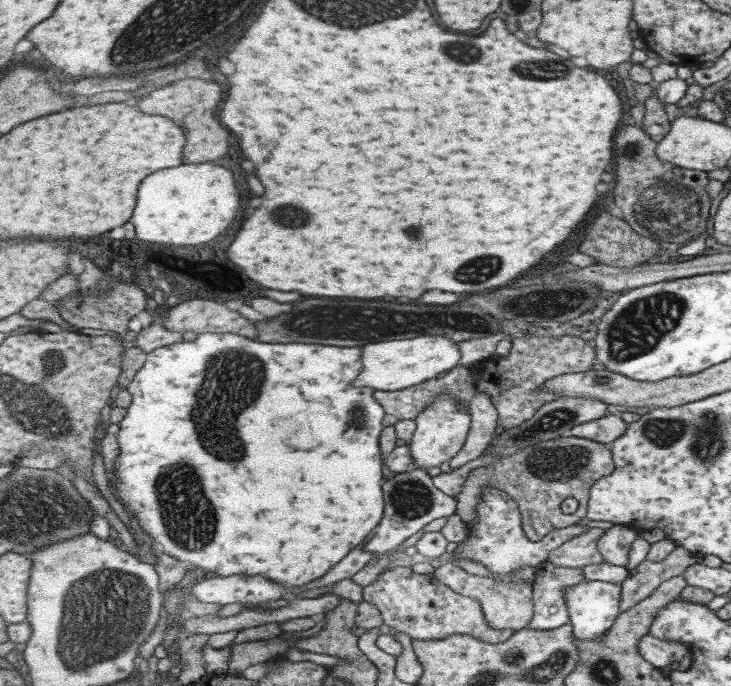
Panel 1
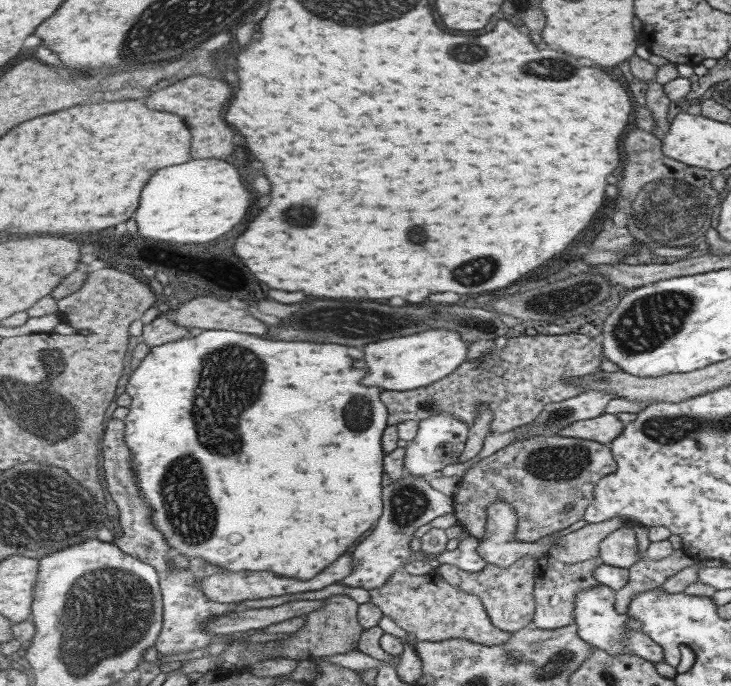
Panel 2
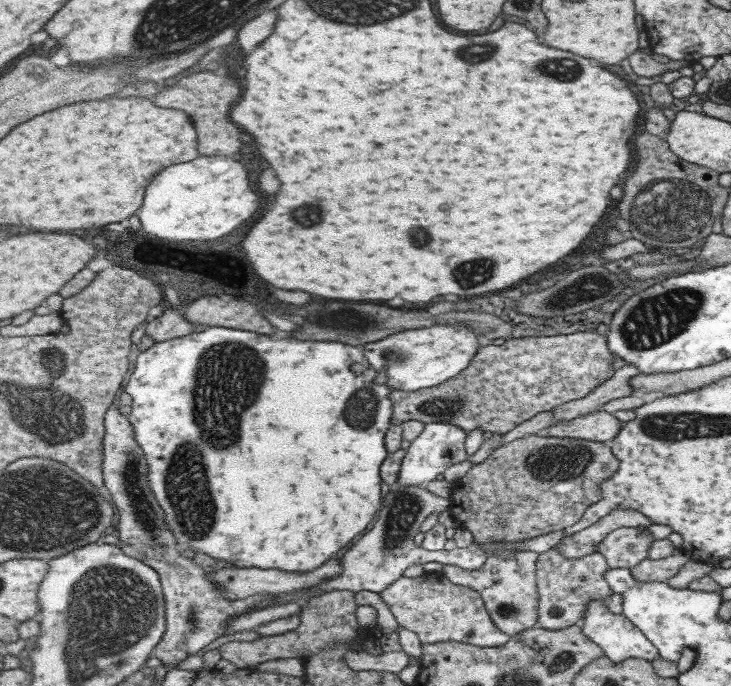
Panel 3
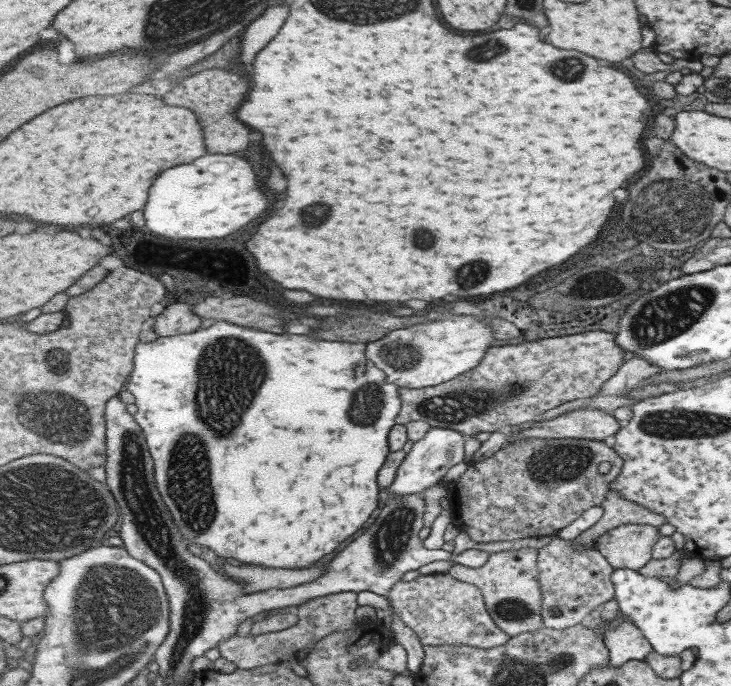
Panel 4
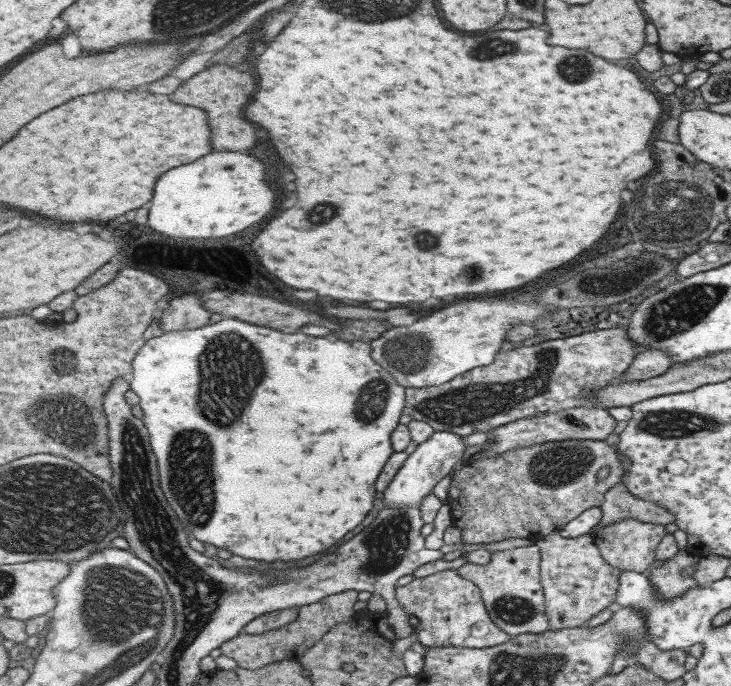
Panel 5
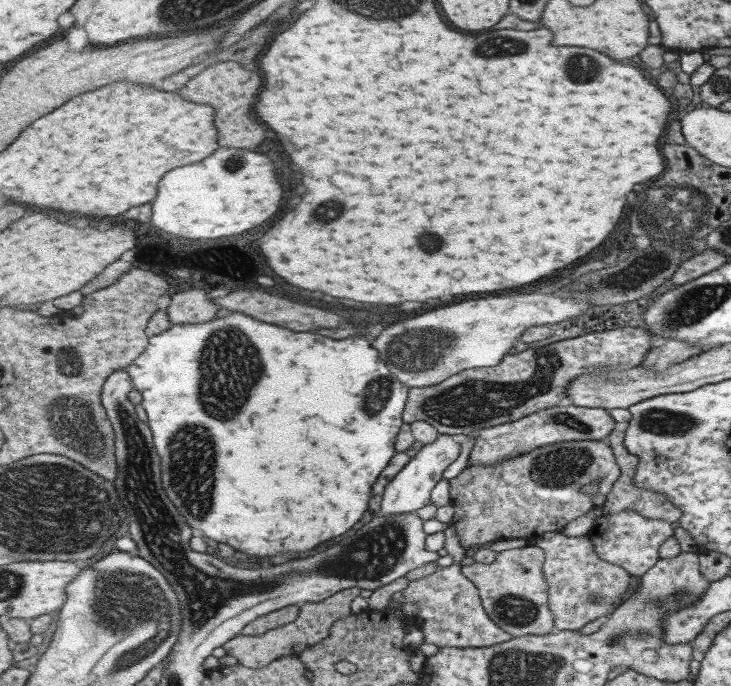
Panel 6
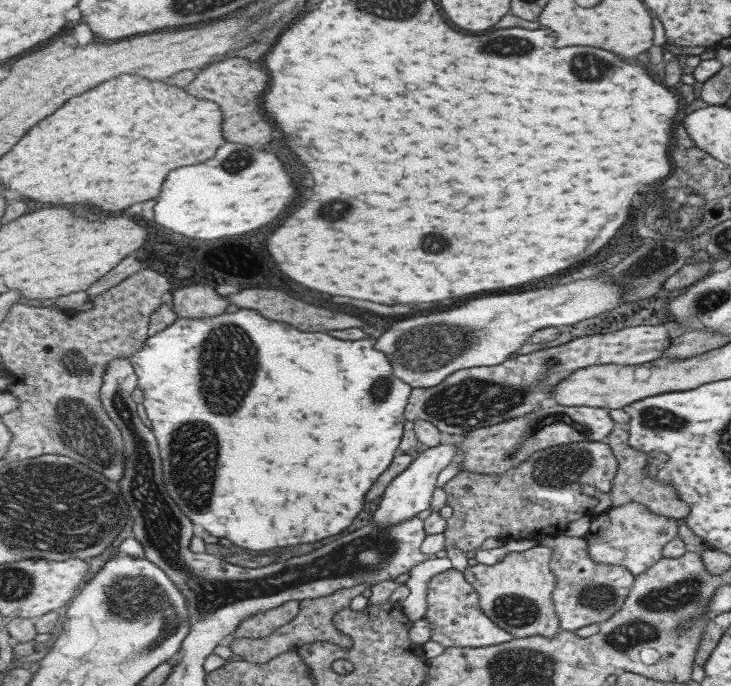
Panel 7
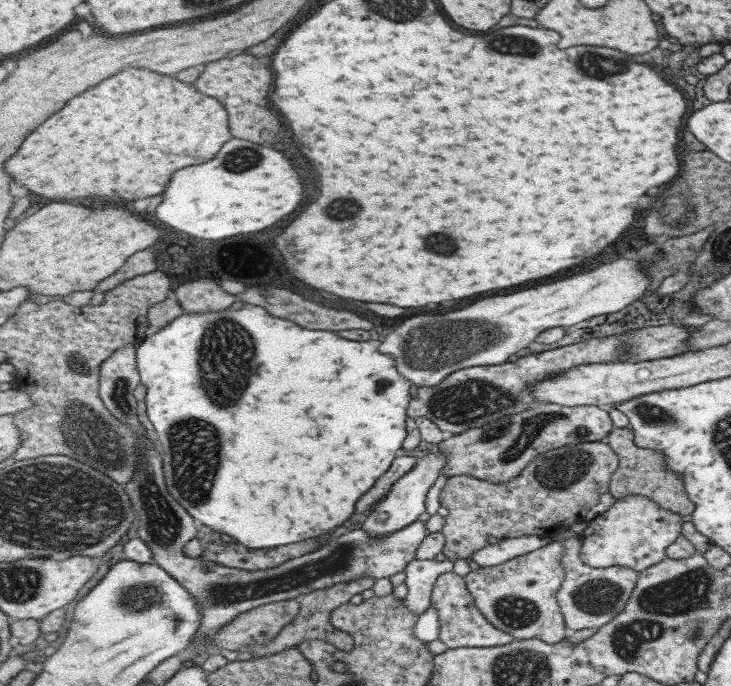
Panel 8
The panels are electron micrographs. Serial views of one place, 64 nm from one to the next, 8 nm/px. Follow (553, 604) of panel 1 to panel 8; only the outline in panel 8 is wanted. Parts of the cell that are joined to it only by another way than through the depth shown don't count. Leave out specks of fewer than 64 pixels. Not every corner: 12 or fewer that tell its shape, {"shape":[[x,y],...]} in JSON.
{"shape":[[581,539],[563,540],[559,604],[571,631],[599,629],[626,608],[638,572],[595,568]]}

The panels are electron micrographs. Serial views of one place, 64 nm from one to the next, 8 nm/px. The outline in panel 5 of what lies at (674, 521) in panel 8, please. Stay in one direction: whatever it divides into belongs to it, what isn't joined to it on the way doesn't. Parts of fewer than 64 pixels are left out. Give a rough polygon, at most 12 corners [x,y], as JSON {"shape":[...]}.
{"shape":[[621,519],[595,533],[603,558],[642,573],[667,536],[658,523]]}

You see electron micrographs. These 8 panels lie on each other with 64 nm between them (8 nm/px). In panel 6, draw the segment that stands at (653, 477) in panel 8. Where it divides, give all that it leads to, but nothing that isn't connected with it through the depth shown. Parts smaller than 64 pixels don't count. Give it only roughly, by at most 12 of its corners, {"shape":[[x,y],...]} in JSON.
{"shape":[[625,432],[604,439],[621,468],[603,515],[637,511],[673,523],[681,511],[661,493],[634,482],[638,457],[625,449]]}

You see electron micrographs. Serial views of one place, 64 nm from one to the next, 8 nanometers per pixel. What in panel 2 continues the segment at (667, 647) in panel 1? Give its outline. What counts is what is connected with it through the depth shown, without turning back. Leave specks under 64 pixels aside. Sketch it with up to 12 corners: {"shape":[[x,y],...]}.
{"shape":[[615,590],[581,591],[575,624],[582,639],[611,654],[663,661],[659,643],[625,627]]}

